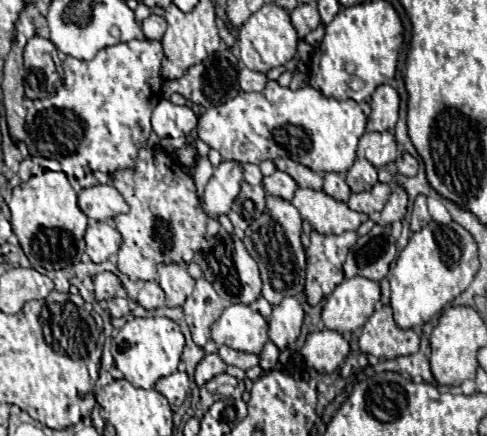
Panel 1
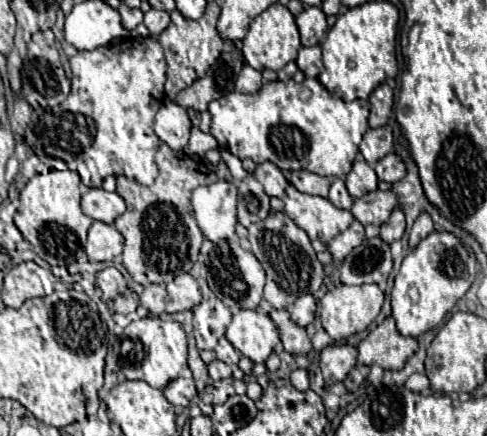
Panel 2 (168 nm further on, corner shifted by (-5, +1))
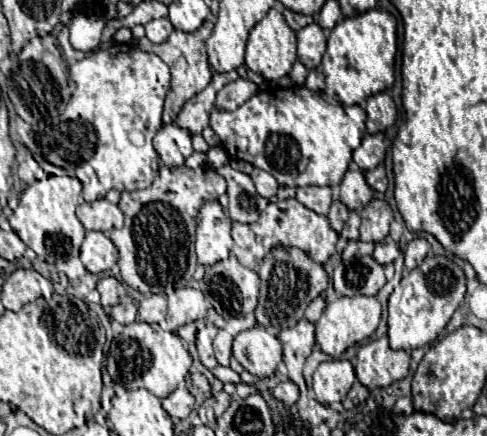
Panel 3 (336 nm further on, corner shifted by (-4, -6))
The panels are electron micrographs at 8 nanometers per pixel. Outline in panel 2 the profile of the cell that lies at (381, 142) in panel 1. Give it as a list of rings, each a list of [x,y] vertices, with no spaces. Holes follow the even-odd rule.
[[[391,127],[369,129],[363,135],[359,151],[365,157],[365,161],[373,167],[381,157],[385,157],[387,153],[393,151],[393,133],[391,133]]]

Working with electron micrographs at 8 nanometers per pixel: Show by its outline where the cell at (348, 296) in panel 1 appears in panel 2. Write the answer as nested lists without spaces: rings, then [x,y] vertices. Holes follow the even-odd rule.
[[[339,285],[325,293],[321,299],[321,323],[333,341],[345,341],[349,335],[365,331],[375,321],[383,305],[383,291],[377,285]]]

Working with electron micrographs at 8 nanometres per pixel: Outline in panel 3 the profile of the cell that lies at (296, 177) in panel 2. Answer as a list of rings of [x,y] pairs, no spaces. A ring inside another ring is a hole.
[[[302,186],[296,188],[296,200],[318,214],[326,214],[332,204],[332,192],[328,186]]]

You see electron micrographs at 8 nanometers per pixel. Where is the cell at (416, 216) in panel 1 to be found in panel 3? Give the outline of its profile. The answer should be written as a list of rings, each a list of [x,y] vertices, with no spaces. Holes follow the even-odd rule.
[[[414,238],[412,242],[408,242],[406,250],[404,250],[404,258],[406,258],[406,268],[412,270],[416,266],[422,264],[424,256],[428,254],[430,250],[430,244],[424,240],[424,238]]]

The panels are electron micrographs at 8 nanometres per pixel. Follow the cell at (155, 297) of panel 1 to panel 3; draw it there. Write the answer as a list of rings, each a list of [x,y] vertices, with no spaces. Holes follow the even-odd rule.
[[[148,294],[140,300],[140,306],[138,306],[138,318],[142,322],[164,322],[166,318],[166,298],[162,294]]]

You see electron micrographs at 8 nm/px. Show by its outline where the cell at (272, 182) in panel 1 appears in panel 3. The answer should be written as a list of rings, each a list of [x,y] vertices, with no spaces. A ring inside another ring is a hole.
[[[254,168],[252,174],[250,174],[250,178],[252,178],[252,182],[254,182],[254,186],[256,186],[256,190],[258,190],[260,196],[264,196],[264,198],[268,198],[268,200],[276,196],[276,192],[278,192],[278,182],[276,182],[276,178],[274,178],[272,174]]]

